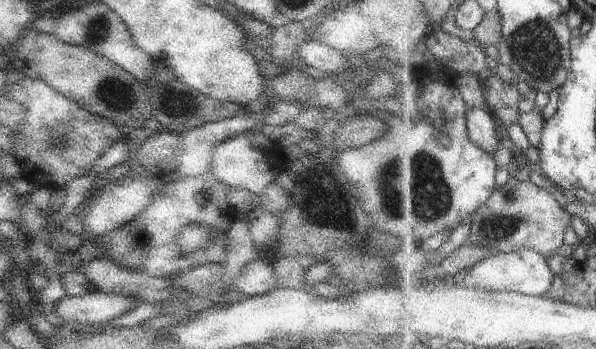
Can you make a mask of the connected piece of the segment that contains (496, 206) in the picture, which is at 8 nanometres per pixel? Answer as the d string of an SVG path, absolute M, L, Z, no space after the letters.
M514 151L512 161L506 167L511 173L509 180L472 216L474 227L466 242L486 247L490 256L531 249L552 257L567 243L567 233L572 227L574 215L567 213L559 203L560 199L556 199L549 190L516 177L526 164L524 157Z

